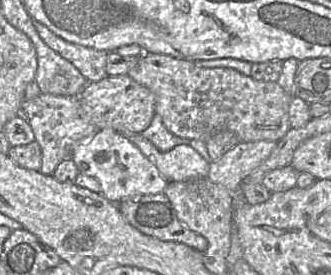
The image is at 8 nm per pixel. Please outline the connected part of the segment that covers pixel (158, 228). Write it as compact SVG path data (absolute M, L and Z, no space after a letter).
M163 193L126 198L117 203L117 207L127 222L145 235L179 242L200 252L208 246L206 238L191 231L178 219Z

